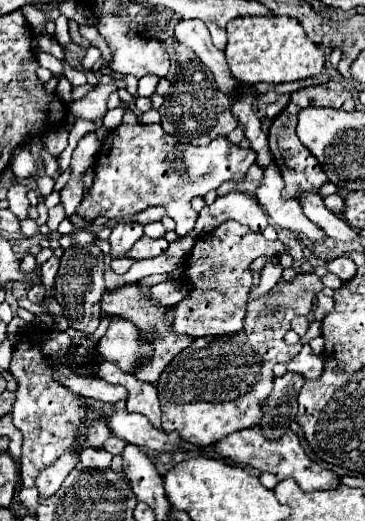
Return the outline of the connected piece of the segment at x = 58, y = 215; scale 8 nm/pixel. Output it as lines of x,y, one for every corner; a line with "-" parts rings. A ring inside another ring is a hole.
59,203
59,205
55,205
53,209
49,209
47,227
49,227
51,231
55,231
55,229
57,229
57,225
59,225
63,219
65,219
65,209
63,209
63,203

